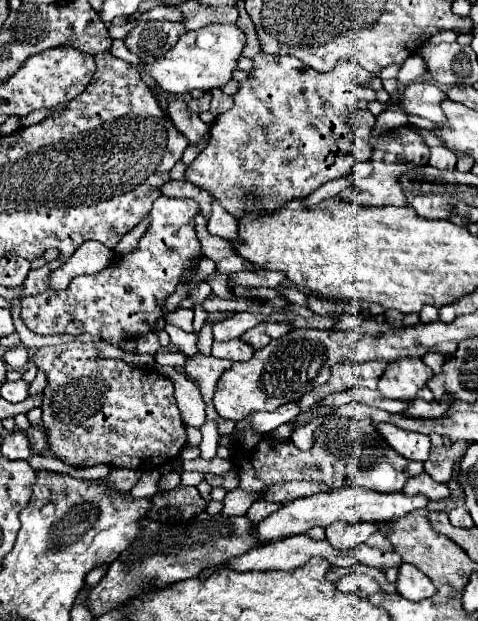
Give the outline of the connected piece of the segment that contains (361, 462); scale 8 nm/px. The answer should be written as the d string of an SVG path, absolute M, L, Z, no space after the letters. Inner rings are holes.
M334 416L316 428L314 444L308 452L302 452L290 440L276 440L272 438L272 434L260 434L254 432L252 426L246 426L232 446L232 462L238 468L240 484L236 490L226 494L222 510L224 516L244 516L244 512L256 500L260 500L270 486L278 482L280 484L290 480L322 482L328 484L330 490L358 484L362 488L372 488L376 492L400 492L408 478L418 476L424 470L420 462L404 460L398 452L392 452L392 448L388 448L388 444L380 440L376 426L368 418L358 420ZM246 446L252 446L248 450L248 460Z

